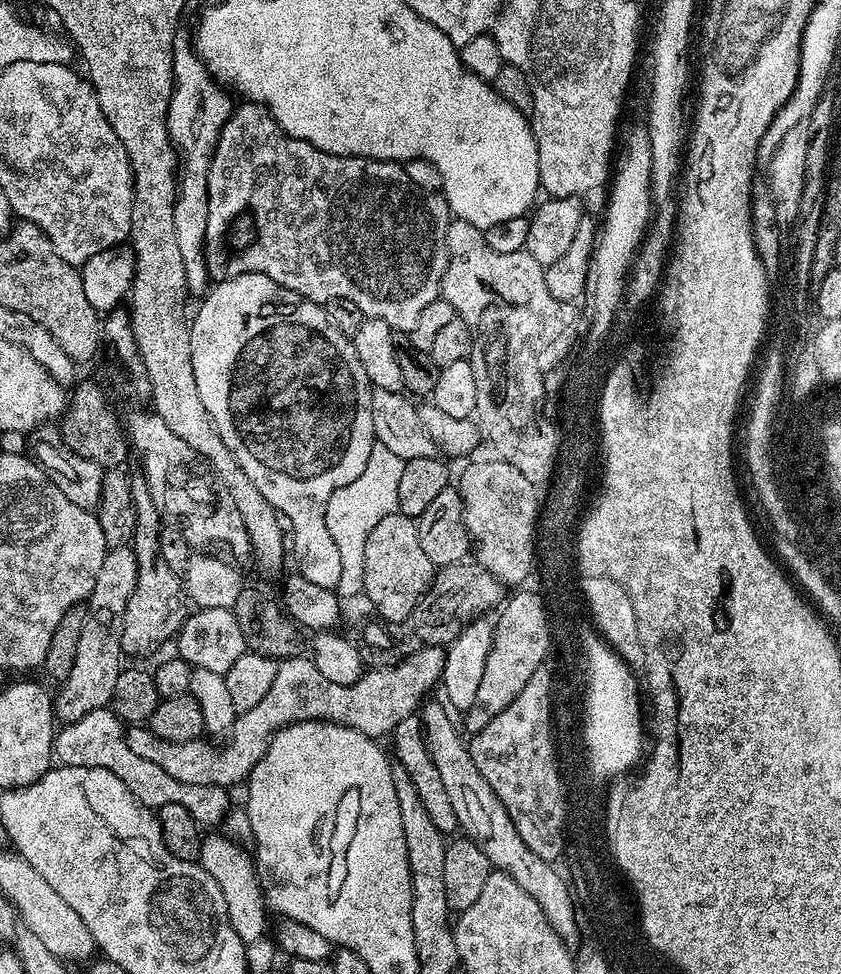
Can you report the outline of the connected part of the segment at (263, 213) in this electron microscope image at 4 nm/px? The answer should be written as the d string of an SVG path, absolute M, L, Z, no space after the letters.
M244 102L241 105L241 108L232 108L231 118L222 126L208 167L208 217L204 235L204 257L209 277L219 282L242 274L266 274L266 278L278 282L278 286L286 286L286 290L294 290L294 294L302 294L315 304L323 306L330 302L330 298L347 298L349 302L357 304L364 317L386 322L395 331L411 333L418 317L422 315L422 310L426 310L430 302L441 299L440 287L448 265L450 213L447 200L443 195L433 195L431 216L424 205L425 197L420 189L410 182L407 167L391 160L326 154L310 146L310 142L286 135L263 104Z

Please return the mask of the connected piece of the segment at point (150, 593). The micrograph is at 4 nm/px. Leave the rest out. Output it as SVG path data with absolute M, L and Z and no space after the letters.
M143 475L131 477L132 497L136 511L136 529L130 545L138 562L138 582L134 594L126 602L126 618L122 630L122 653L128 656L148 656L155 648L171 641L179 633L184 621L190 615L188 593L184 591L181 576L174 574L170 566L160 563L160 529L162 521L160 512L150 498L150 490Z

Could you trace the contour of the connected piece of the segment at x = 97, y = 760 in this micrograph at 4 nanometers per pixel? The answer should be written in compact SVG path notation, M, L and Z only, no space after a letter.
M111 707L99 708L86 714L86 718L65 723L57 731L54 756L60 764L66 766L110 770L115 776L122 778L122 782L126 782L134 798L138 798L138 802L146 808L159 810L167 804L186 806L186 810L194 814L196 823L201 826L218 823L228 812L229 789L178 782L178 778L170 778L170 774L166 774L162 766L150 762L150 758L142 758L141 755L134 754L134 750L130 748L125 725Z

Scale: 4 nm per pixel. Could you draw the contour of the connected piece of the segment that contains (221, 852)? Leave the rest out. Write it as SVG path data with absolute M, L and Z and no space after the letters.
M205 835L200 841L199 864L218 882L218 890L222 890L222 898L226 898L226 912L230 924L238 938L242 938L245 946L256 940L265 939L268 928L269 909L264 902L264 889L260 887L260 873L256 870L255 859L248 856L228 836Z

